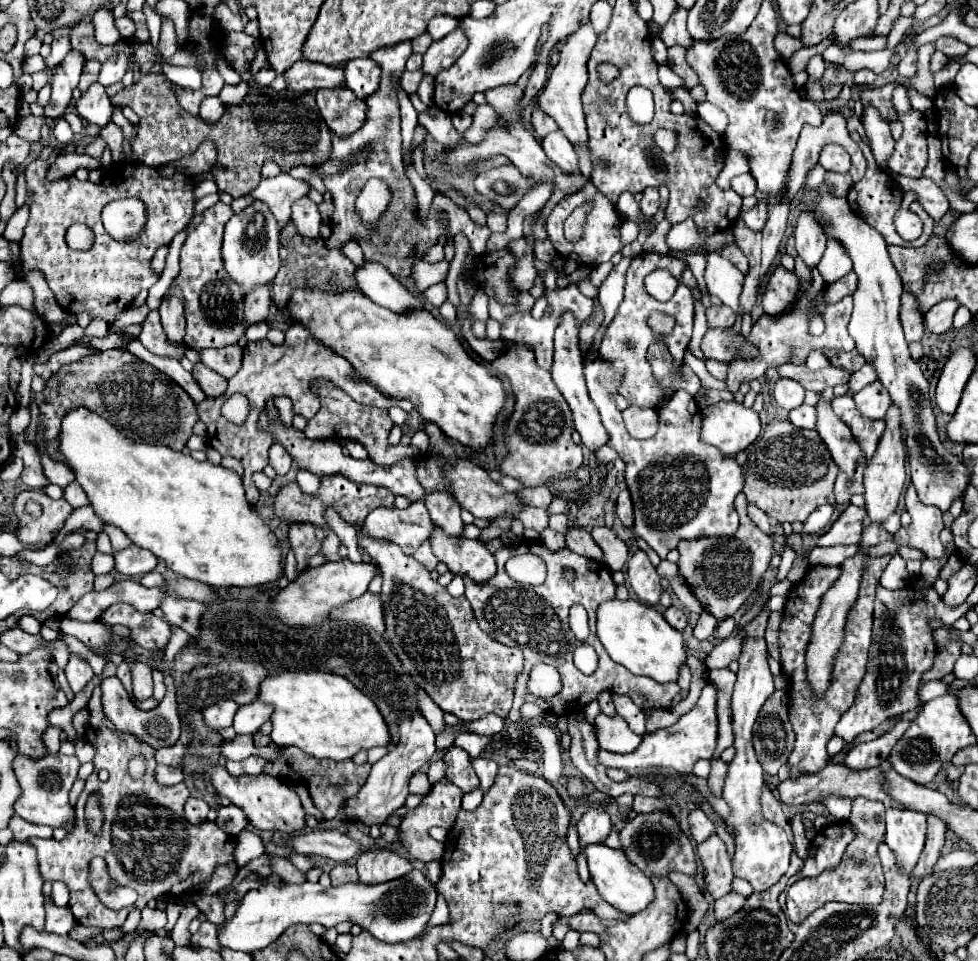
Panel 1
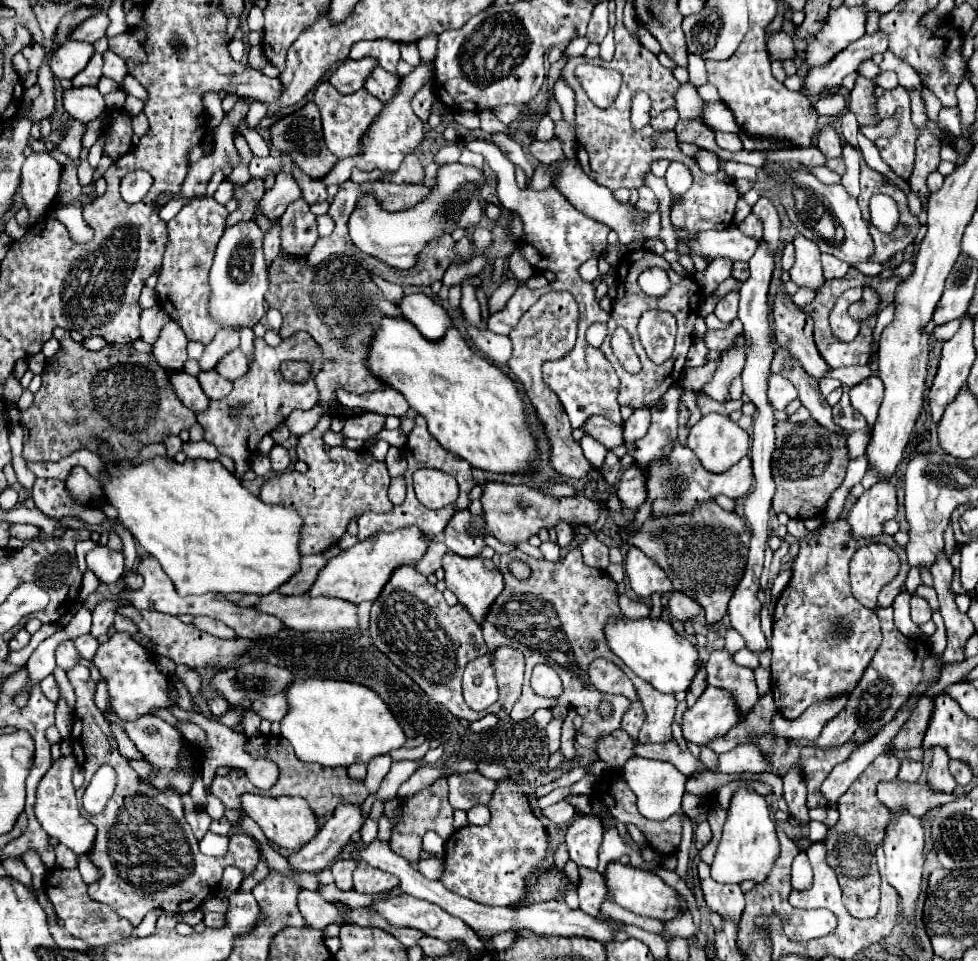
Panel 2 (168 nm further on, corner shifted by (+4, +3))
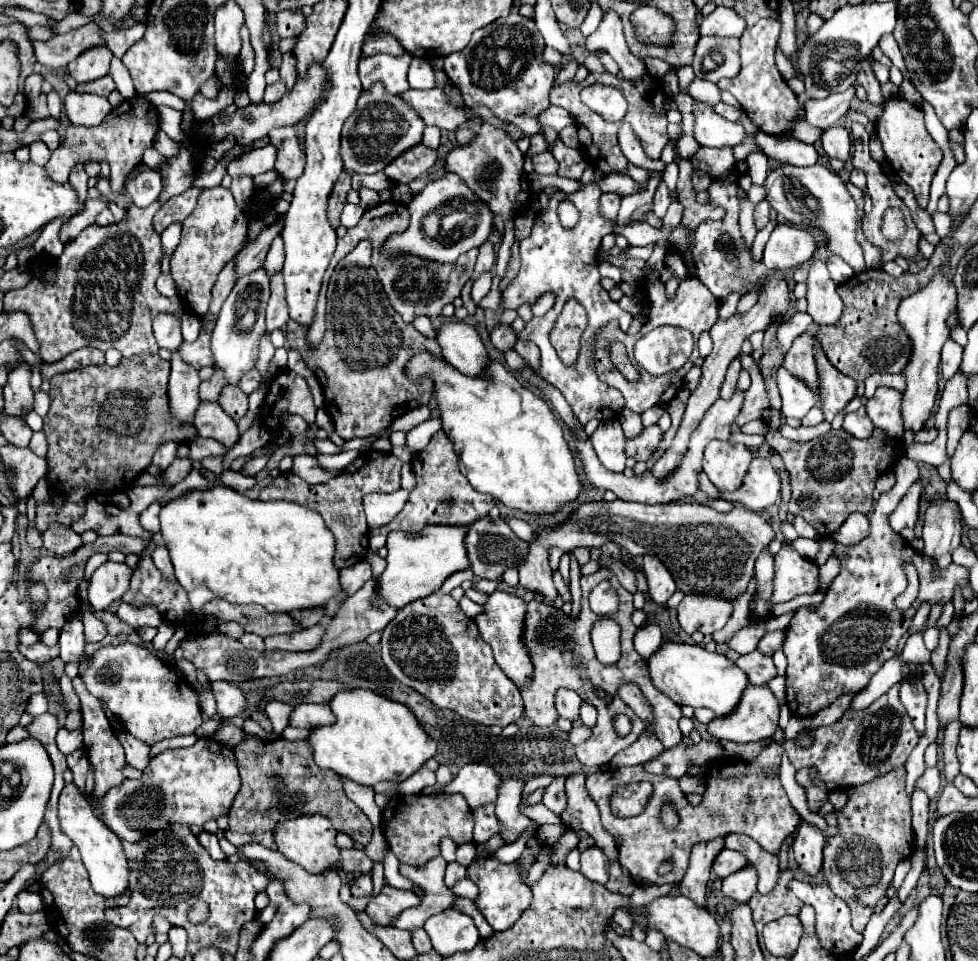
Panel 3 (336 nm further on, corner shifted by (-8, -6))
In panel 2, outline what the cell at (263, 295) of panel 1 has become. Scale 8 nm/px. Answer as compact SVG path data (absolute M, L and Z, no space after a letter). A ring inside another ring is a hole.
M218 330L214 340L204 348L204 354L200 358L200 370L214 370L216 364L232 350L238 348L238 332L224 332Z

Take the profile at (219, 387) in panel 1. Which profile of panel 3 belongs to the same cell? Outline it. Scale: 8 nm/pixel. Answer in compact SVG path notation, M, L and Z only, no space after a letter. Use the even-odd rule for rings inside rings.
M226 385L220 393L218 403L234 421L238 421L248 409L248 395L242 393L236 385Z

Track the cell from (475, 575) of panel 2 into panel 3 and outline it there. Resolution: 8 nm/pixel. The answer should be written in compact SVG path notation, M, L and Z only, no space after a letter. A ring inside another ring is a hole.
M496 589L490 595L486 595L486 603L482 605L484 611L478 613L474 617L478 631L482 635L484 641L490 643L490 647L494 649L494 659L496 663L502 667L502 671L518 685L522 687L524 683L530 681L532 677L532 663L528 659L528 653L520 641L522 635L522 627L524 627L524 613L526 613L526 603L522 601L522 597L518 597L516 593L510 591L502 591Z

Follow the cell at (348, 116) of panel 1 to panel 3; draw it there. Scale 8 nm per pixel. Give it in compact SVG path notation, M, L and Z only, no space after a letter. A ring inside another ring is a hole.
M372 85L372 89L360 95L356 111L342 127L340 155L344 169L348 173L378 173L402 151L418 145L422 141L422 131L424 121L410 105L406 105L400 97L386 93L382 85Z

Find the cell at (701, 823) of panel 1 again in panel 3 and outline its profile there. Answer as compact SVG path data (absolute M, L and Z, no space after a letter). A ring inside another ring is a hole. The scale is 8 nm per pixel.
M724 847L724 849L716 855L716 859L714 859L714 863L712 863L712 873L718 875L718 877L728 877L728 875L736 873L738 869L742 869L742 867L746 865L746 861L748 861L748 859L746 859L742 853Z

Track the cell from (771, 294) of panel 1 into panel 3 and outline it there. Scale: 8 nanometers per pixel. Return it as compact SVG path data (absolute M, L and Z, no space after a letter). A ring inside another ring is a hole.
M816 341L816 365L820 375L820 409L824 413L826 421L832 421L840 409L848 405L848 401L856 393L856 381L852 377L842 375L828 357L824 357L824 349L820 349Z

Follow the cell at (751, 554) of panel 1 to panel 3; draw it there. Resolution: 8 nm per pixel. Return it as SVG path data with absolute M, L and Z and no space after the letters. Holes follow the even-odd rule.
M590 501L590 503L578 503L578 509L558 527L542 529L534 533L534 541L528 543L528 553L524 561L518 565L520 571L520 585L532 591L542 593L552 601L558 591L552 583L552 569L548 563L548 551L552 547L572 551L574 547L602 547L608 541L614 541L618 547L624 547L632 557L652 555L658 561L662 561L668 571L672 573L674 581L678 583L678 589L682 593L690 595L710 595L710 597L724 597L728 601L734 601L742 597L748 589L748 583L754 577L754 561L760 555L760 551L774 539L774 531L764 521L760 513L748 511L744 507L734 507L728 513L718 513L710 507L698 505L698 503L678 503L678 505L644 505L644 503L632 503L632 501Z

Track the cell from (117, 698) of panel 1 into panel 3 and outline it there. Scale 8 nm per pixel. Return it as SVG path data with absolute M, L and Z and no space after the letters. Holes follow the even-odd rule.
M198 739L192 747L186 749L166 749L160 755L156 755L150 765L144 771L144 777L140 779L140 789L128 789L120 791L120 787L108 791L104 799L100 801L96 815L104 817L106 825L122 839L126 841L138 841L142 833L156 831L160 827L166 827L168 823L186 823L186 825L198 825L202 827L208 819L220 817L226 813L232 805L234 795L240 789L240 775L234 761L232 749L218 745L212 739Z

